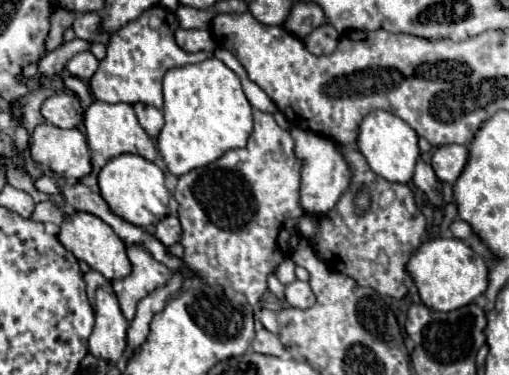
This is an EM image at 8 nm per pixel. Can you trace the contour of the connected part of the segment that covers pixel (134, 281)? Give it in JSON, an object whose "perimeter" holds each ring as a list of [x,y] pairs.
{"perimeter":[[[139,243],[127,245],[127,257],[133,267],[131,273],[111,283],[125,319],[131,321],[135,317],[137,303],[153,289],[165,285],[165,281],[171,277],[171,269],[159,263],[157,259],[153,259],[153,255]]]}

